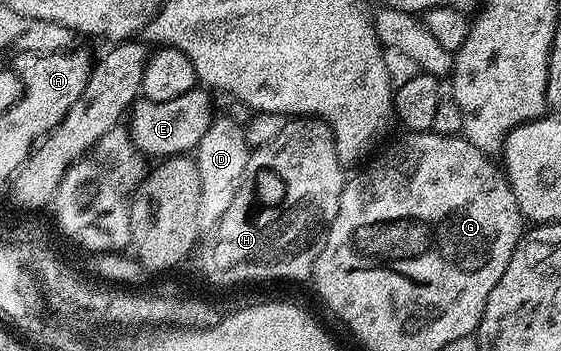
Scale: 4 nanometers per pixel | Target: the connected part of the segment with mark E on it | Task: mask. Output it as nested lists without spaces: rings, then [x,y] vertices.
[[[194,88],[191,92],[183,92],[183,96],[175,96],[175,100],[134,102],[127,114],[127,129],[134,147],[140,153],[142,150],[150,154],[153,160],[185,156],[196,151],[203,132],[207,132],[215,117],[213,102],[209,97],[208,89]]]

